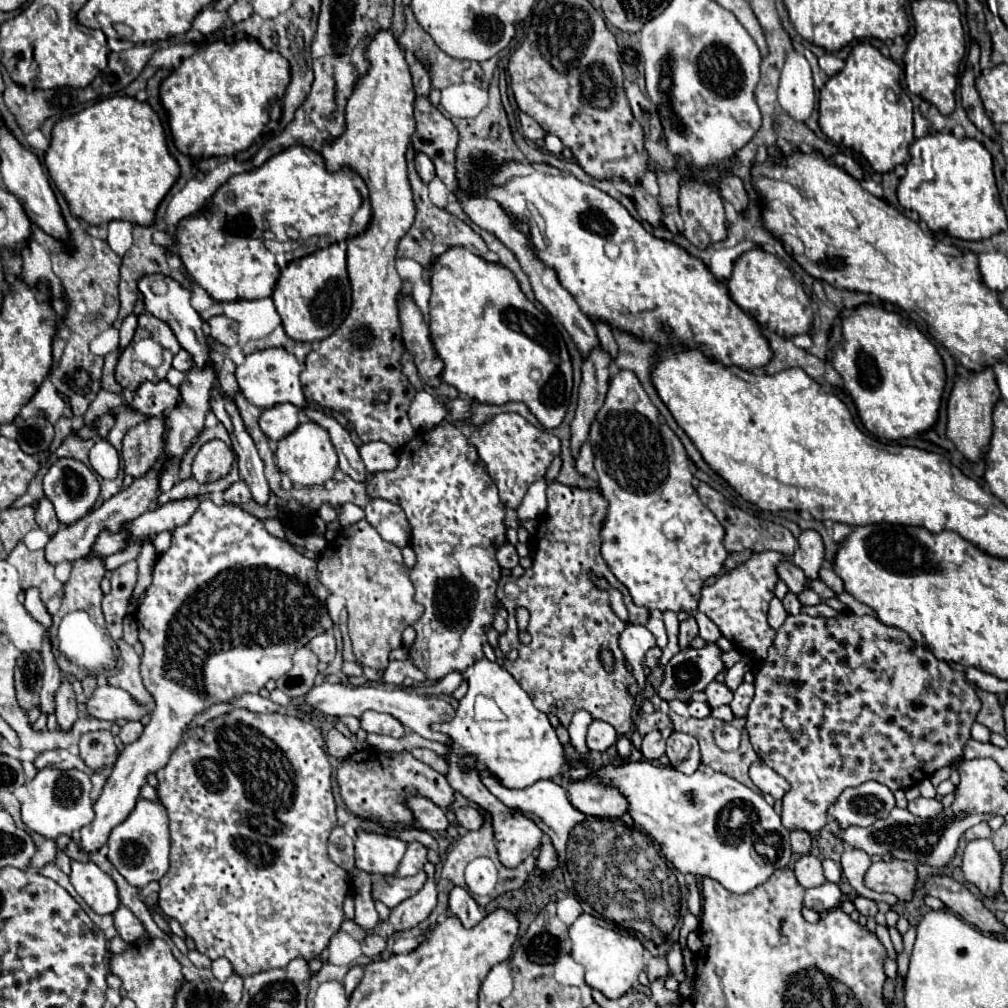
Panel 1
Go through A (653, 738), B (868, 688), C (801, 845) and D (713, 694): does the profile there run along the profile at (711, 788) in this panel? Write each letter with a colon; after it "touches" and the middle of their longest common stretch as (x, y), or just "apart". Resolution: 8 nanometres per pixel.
A: touches (650, 761)
B: touches (783, 824)
C: touches (790, 845)
D: apart

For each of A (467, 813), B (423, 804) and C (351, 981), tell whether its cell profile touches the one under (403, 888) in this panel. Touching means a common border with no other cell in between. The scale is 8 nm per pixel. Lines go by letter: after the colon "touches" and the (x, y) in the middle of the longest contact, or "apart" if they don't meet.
A: apart
B: apart
C: apart

